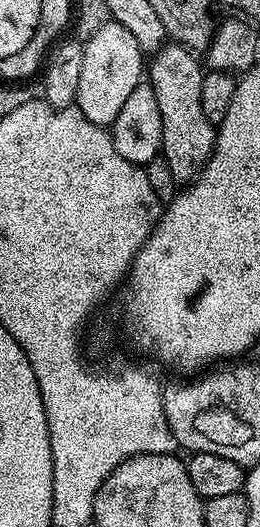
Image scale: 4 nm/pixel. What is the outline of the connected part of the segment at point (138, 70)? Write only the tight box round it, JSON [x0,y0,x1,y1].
[75,19,145,127]

